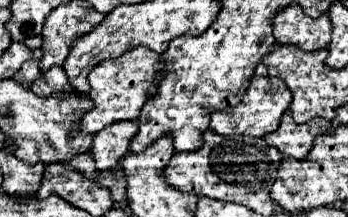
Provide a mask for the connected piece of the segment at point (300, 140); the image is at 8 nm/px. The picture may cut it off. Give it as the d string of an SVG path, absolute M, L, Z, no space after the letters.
M287 111L281 119L281 125L277 131L265 135L265 141L273 147L277 147L283 155L295 157L295 159L305 159L309 155L309 149L313 147L313 141L319 135L325 135L329 131L331 123L325 119L311 119L305 125L297 125Z

